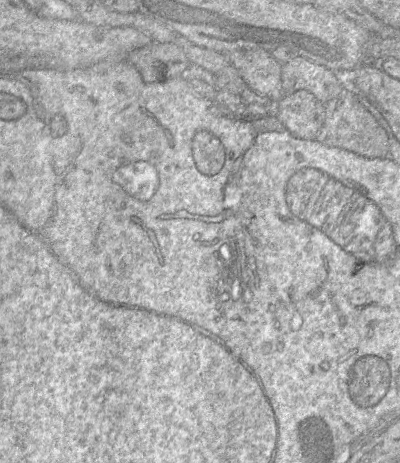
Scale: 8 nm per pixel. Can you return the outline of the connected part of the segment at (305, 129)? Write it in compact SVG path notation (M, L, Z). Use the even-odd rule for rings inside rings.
M307 90L284 96L273 114L293 136L306 140L316 138L326 117L324 104Z

